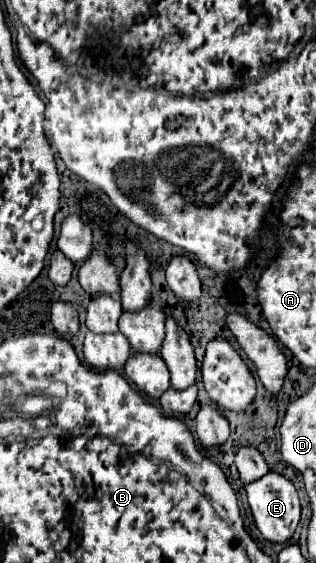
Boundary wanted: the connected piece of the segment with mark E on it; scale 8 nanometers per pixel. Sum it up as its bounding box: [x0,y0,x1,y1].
[246,472,300,544]

